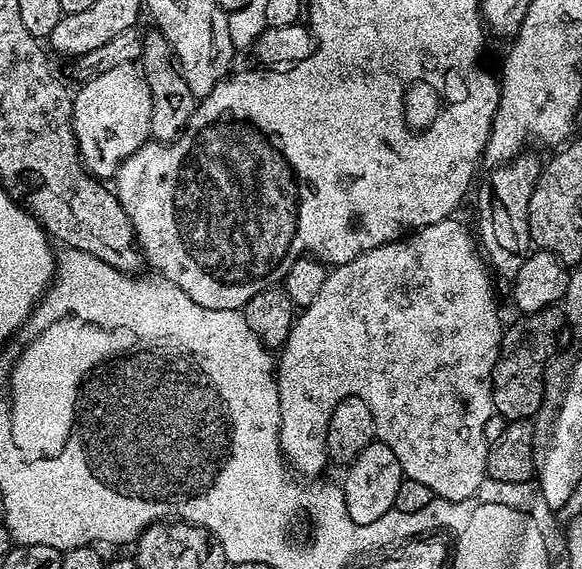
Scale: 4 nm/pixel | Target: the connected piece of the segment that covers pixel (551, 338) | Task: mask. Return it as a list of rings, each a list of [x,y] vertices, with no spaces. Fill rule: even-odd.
[[[550,305],[541,311],[533,311],[518,318],[512,325],[508,324],[503,331],[503,338],[499,344],[497,363],[493,367],[491,376],[491,407],[500,413],[507,421],[531,421],[538,413],[543,402],[543,375],[560,344],[559,336],[565,333],[565,313],[559,305]]]

